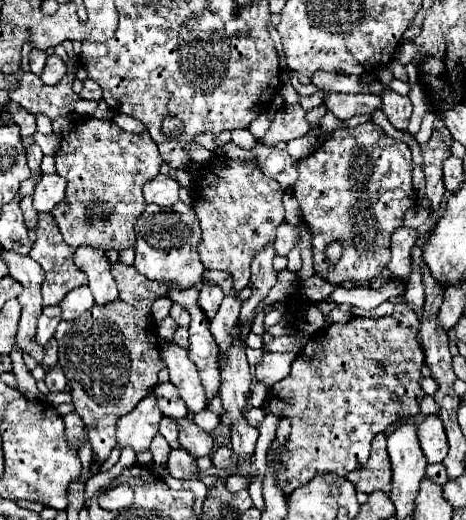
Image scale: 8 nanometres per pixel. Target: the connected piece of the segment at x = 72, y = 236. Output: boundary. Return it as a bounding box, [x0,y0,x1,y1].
[51,116,163,252]

